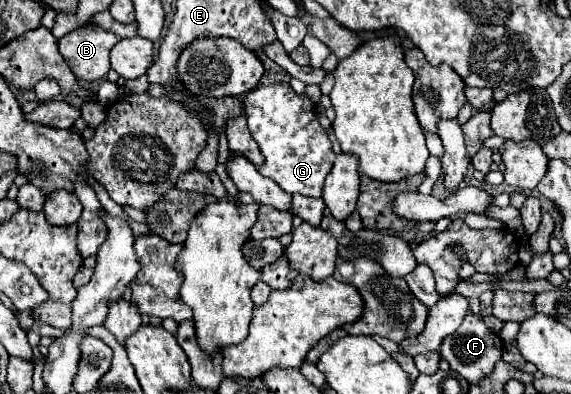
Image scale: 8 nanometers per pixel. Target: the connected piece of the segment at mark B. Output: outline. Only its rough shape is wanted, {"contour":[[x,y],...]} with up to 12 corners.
{"contour":[[87,24],[57,44],[71,72],[93,82],[109,72],[117,34]]}

